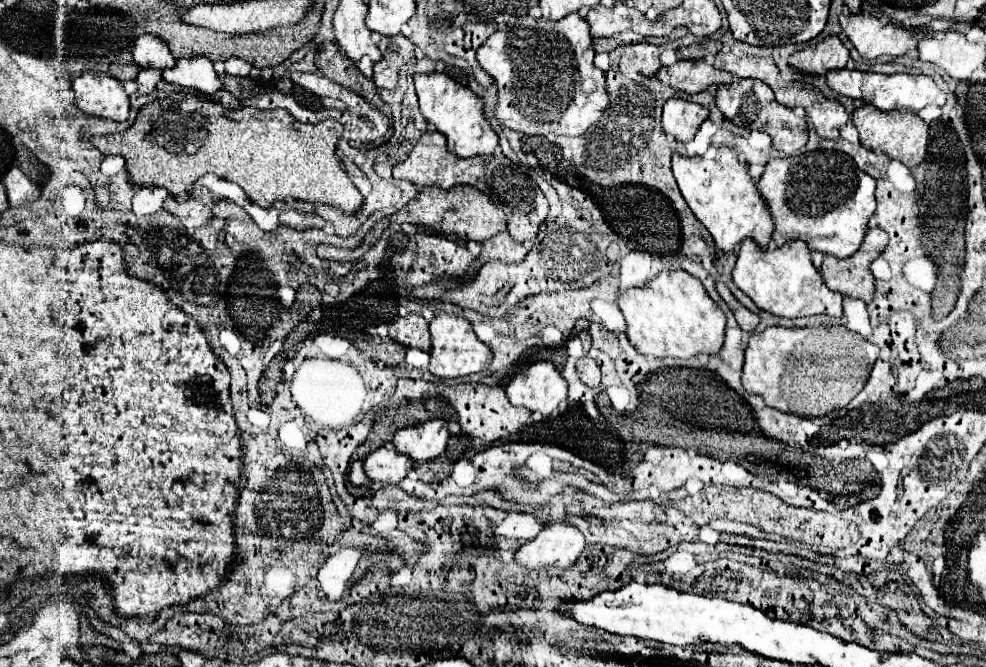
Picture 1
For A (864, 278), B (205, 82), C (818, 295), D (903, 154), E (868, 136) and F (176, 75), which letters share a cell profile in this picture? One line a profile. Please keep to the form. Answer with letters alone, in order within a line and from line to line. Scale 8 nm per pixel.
A
B F
C
D E

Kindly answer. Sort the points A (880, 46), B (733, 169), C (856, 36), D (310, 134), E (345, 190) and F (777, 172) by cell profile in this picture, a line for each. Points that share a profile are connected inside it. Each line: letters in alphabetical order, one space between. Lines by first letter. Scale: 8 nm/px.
A C
B
D E
F

